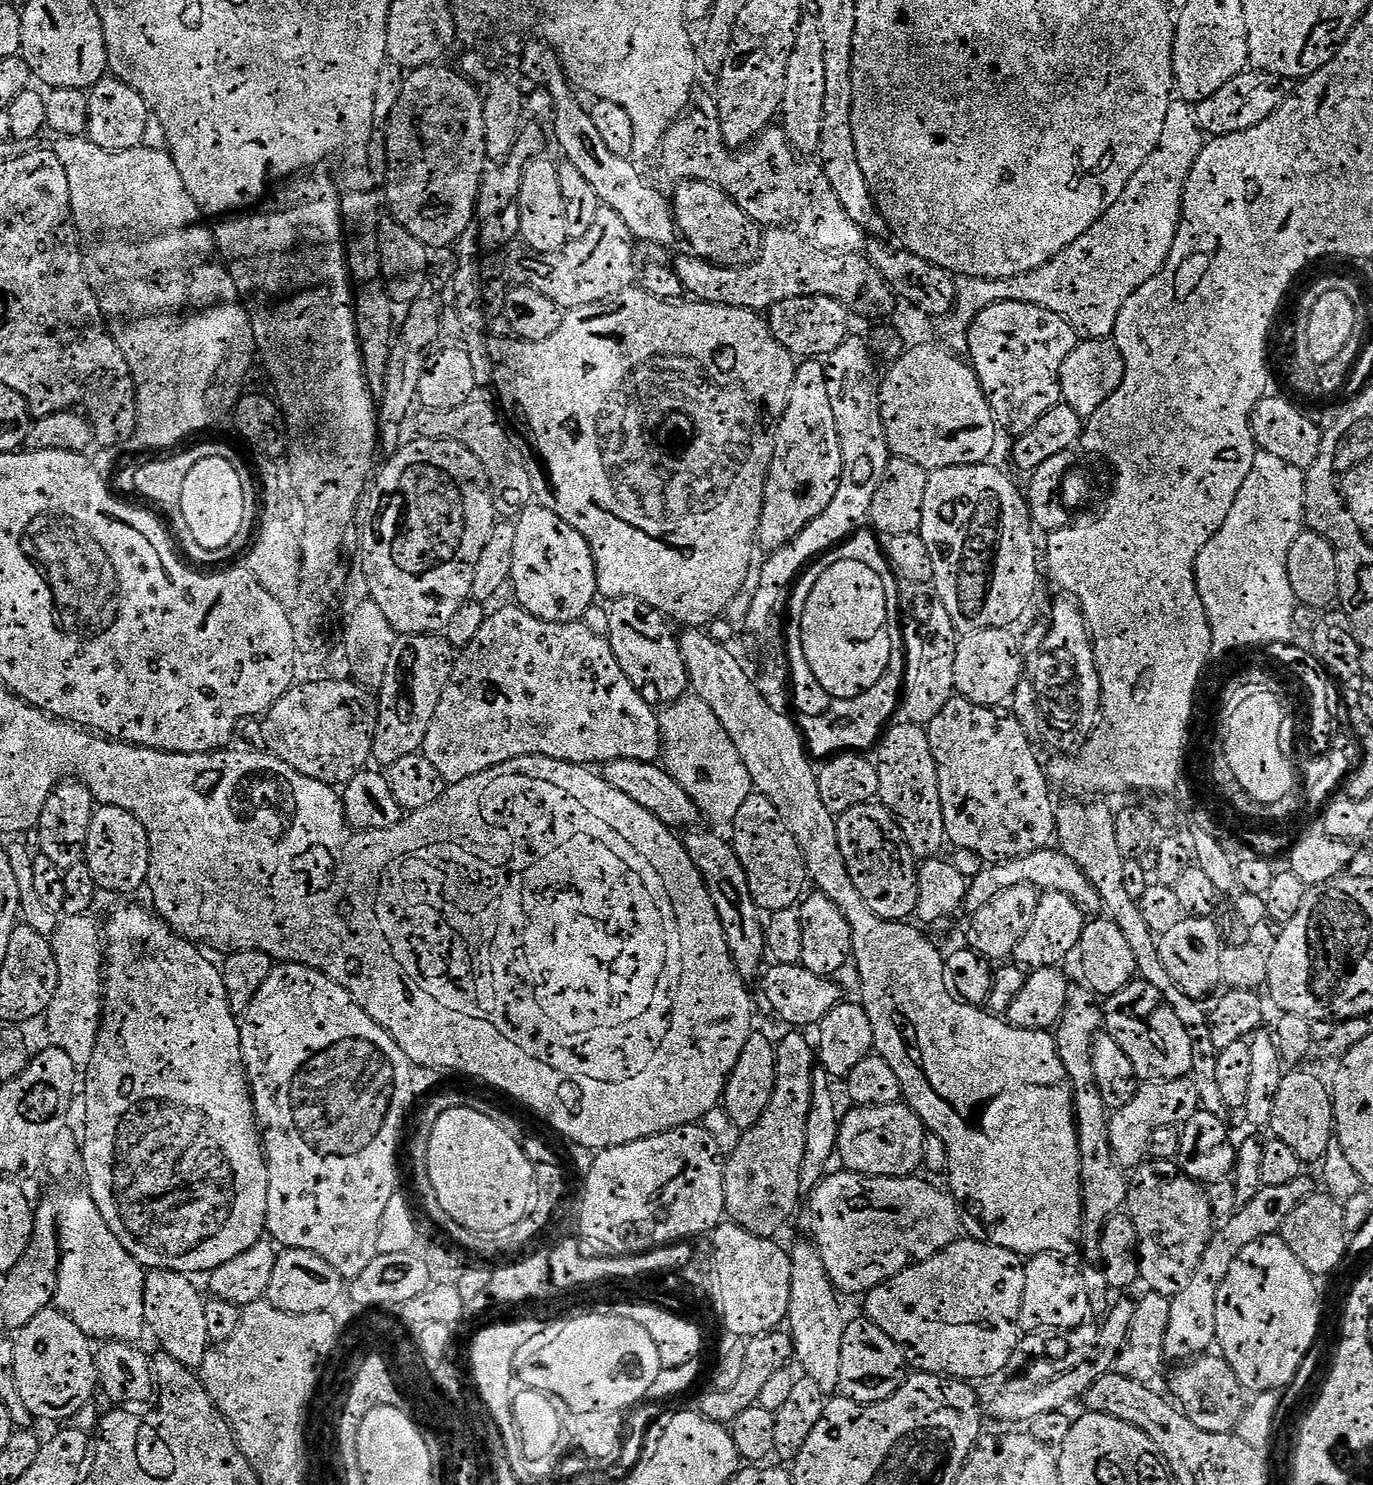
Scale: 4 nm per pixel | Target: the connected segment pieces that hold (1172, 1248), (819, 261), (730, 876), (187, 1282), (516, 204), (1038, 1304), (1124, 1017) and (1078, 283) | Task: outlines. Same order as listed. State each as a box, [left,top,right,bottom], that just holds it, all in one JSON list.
[[1130,1158,1218,1298],[674,226,898,318],[683,831,766,982],[144,1268,210,1370],[474,124,544,249],[1021,1252,1094,1328],[1102,978,1191,1081],[994,99,1206,340]]

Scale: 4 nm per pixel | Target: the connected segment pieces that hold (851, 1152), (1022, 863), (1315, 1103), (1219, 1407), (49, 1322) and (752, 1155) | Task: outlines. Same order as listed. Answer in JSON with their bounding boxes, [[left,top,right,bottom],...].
[[835,1102,924,1178],[963,846,1102,914],[1270,1070,1336,1162],[1167,1350,1246,1430],[14,1306,98,1422],[722,1031,816,1240]]

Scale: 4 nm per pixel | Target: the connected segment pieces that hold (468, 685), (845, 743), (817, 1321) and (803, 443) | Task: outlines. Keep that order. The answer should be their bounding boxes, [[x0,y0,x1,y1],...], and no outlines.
[[422,606,662,785],[802,685,898,762],[786,1241,846,1396],[758,358,842,553]]

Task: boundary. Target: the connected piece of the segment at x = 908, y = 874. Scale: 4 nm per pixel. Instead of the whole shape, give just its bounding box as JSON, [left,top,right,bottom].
[836,802,918,921]

